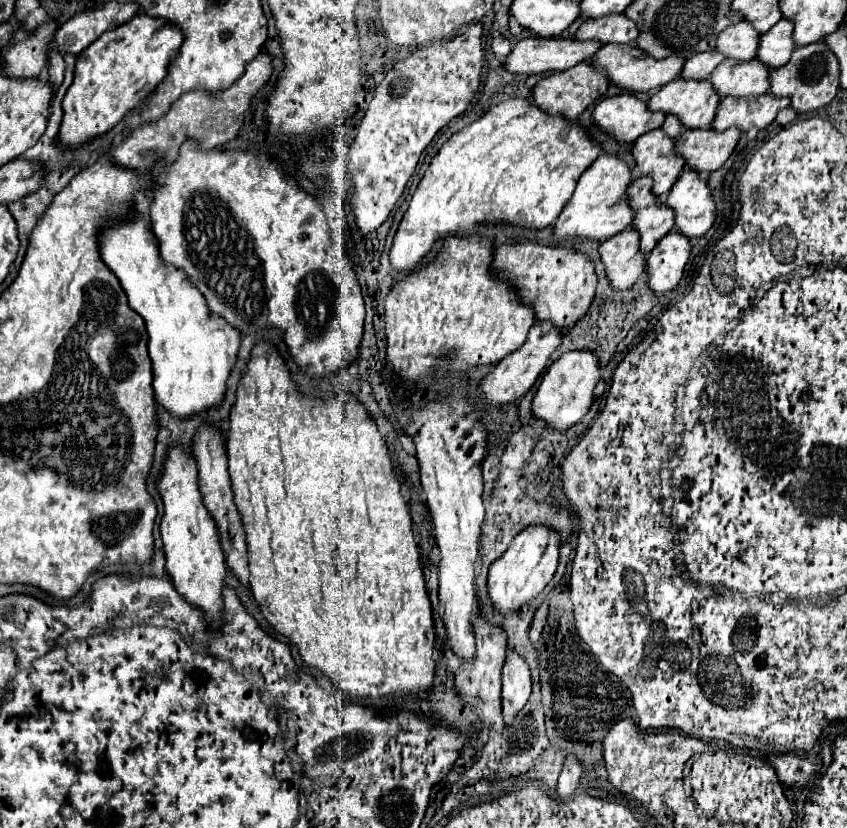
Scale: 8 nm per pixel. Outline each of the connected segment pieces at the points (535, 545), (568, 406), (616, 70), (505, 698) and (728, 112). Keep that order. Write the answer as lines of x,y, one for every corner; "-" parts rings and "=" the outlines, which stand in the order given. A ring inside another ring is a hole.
529,524
511,540
511,548
489,568
489,596
497,612
519,610
551,582
559,564
559,546
559,530
549,524
=
575,350
565,352
555,360
547,372
543,374
543,380
539,384
537,396
533,400
533,412
537,418
543,418
547,424
551,424
557,430
567,430
575,422
579,422
593,404
593,390
597,382
601,380
599,372
599,358
589,350
=
605,44
593,58
595,68
603,68
603,72
607,72
611,76
611,84
625,88
629,92
649,92
649,90
657,90
669,82
673,82
685,64
685,58
681,56
669,56
663,60
655,60
651,56
647,56
641,48
637,48
635,44
=
515,650
507,652
505,666
501,672
501,702
503,702
503,718
509,724
519,710
525,706
531,694
531,670
521,654
=
771,94
747,96
747,98
727,96
721,100
721,104
717,108
717,116
715,116
711,128
727,130
731,126
737,126
743,132
747,132
751,128
763,130
775,120
777,112
787,108
789,104
791,102
787,98
777,98

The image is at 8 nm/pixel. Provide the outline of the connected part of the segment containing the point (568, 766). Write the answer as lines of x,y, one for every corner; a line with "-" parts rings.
567,756
565,764
563,764
563,770
561,770
561,776
559,776
559,782
557,782
557,794
563,800
573,796
575,790
577,790
579,778
581,778
581,764
579,764
579,760
575,760
575,756

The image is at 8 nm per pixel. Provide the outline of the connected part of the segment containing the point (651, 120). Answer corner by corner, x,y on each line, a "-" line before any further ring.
615,94
603,98
593,112
601,130
629,144
645,132
659,128
665,122
665,116
665,112
651,112
647,102
639,100
635,94

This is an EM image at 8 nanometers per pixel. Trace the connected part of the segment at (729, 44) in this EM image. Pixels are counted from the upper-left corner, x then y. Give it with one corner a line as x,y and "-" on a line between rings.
747,20
737,22
729,28
725,28
717,38
717,50
725,54
725,58
733,58
739,62
747,62
755,58
755,52
759,48
759,34

